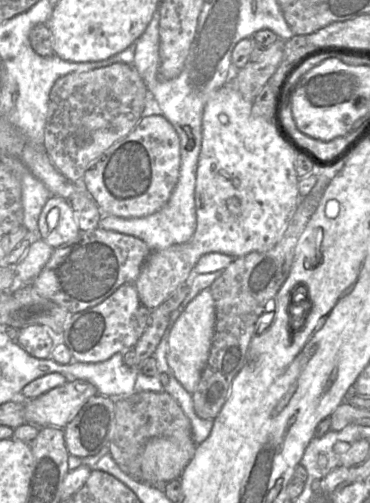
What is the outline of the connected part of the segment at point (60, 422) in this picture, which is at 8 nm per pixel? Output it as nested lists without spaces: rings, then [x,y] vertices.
[[[86,380],[67,382],[28,400],[25,406],[26,423],[39,428],[64,429],[83,405],[98,394],[97,388]]]

